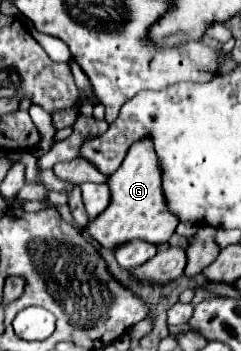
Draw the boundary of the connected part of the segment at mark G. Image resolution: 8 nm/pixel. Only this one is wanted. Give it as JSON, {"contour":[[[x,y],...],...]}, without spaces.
{"contour":[[[139,140],[129,148],[121,168],[107,178],[107,186],[111,194],[109,206],[87,224],[87,234],[103,248],[115,250],[129,240],[145,240],[159,246],[175,234],[179,220],[165,208],[163,192],[159,194],[161,172],[157,168],[157,156],[149,140]]]}

